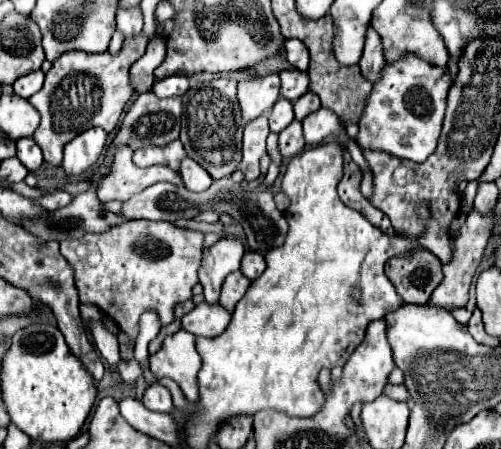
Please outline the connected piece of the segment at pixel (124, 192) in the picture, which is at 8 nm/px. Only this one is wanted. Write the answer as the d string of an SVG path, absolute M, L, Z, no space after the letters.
M119 147L113 159L113 169L111 173L101 179L99 183L99 199L103 203L107 201L127 201L133 193L143 191L145 187L159 183L159 181L171 181L171 183L181 183L181 177L165 167L165 165L153 165L153 167L137 167L131 161L133 151L129 147Z

